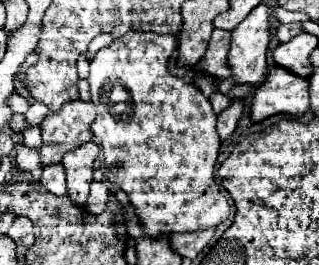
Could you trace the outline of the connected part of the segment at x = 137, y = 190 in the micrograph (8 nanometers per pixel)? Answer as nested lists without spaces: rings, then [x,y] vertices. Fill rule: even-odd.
[[[127,32],[123,38],[111,46],[99,50],[91,60],[91,102],[97,108],[97,118],[91,124],[95,140],[103,148],[105,156],[105,176],[127,192],[143,232],[151,238],[171,236],[177,232],[201,232],[211,226],[219,226],[229,218],[229,202],[219,190],[213,176],[217,156],[219,156],[219,136],[217,136],[217,116],[201,90],[193,84],[185,84],[181,78],[169,74],[167,62],[177,48],[175,36],[161,36],[153,32]],[[113,90],[125,90],[125,102],[119,106]]]

